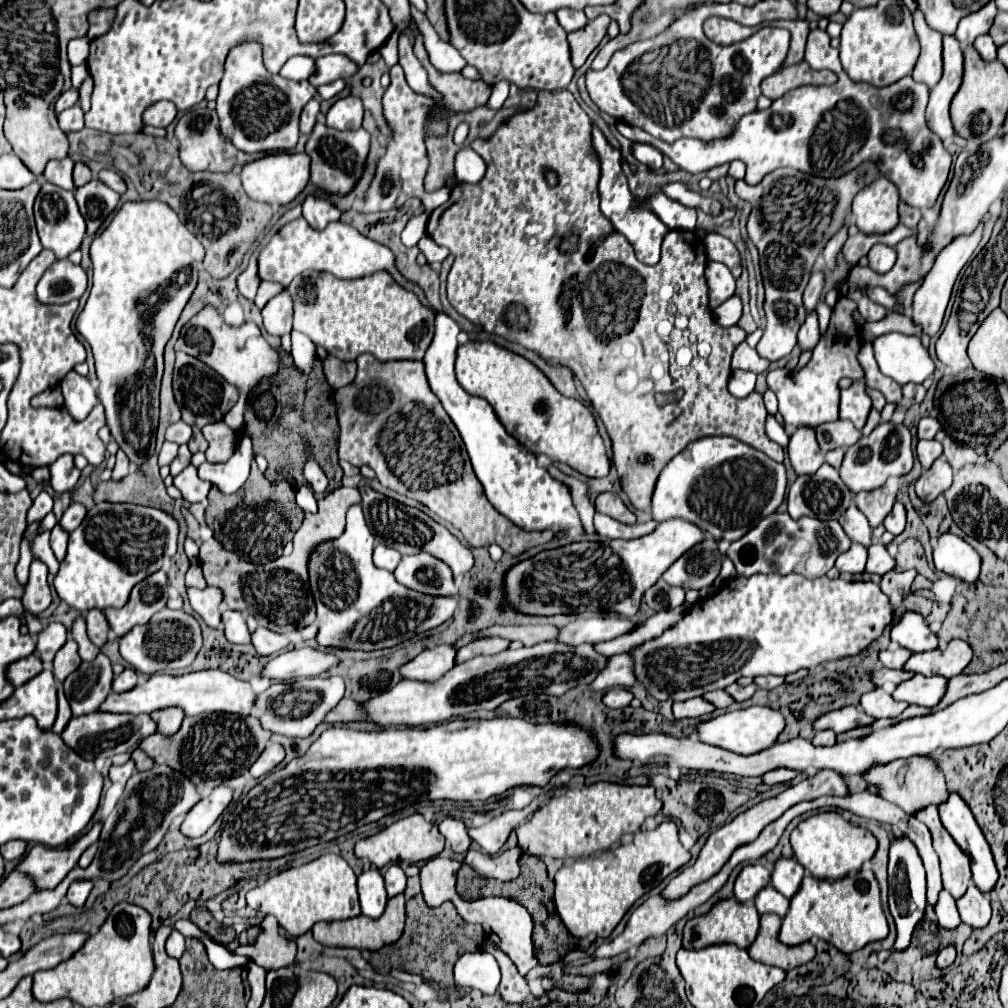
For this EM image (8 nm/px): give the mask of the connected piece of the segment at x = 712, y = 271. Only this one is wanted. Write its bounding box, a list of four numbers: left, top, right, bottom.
[706,263,734,309]

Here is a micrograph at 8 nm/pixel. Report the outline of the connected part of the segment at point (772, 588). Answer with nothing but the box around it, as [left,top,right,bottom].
[630,575,894,701]

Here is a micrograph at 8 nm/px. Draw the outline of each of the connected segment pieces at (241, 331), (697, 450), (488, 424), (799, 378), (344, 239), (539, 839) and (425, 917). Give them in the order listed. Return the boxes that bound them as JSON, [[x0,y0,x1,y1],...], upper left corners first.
[[174,305,278,431],[652,435,786,541],[422,313,580,533],[768,297,862,427],[258,217,430,307],[516,783,662,857],[388,895,484,987]]

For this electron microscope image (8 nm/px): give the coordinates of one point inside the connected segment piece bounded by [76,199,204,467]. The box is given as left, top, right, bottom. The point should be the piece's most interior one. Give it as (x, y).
(145, 261)

